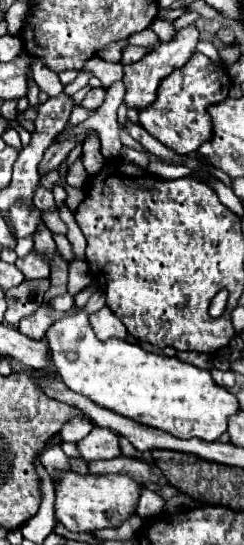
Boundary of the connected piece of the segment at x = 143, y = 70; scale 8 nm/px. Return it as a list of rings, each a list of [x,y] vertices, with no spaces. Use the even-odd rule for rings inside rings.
[[[190,24],[182,30],[178,30],[170,42],[160,42],[158,48],[148,52],[142,60],[138,60],[134,64],[122,64],[122,68],[124,68],[122,82],[126,84],[126,96],[124,96],[126,106],[136,108],[136,110],[140,110],[144,106],[150,106],[156,98],[156,88],[158,88],[160,80],[166,78],[170,72],[174,72],[178,66],[184,66],[190,60],[190,56],[196,50],[198,40],[200,40],[200,32],[194,24]]]

